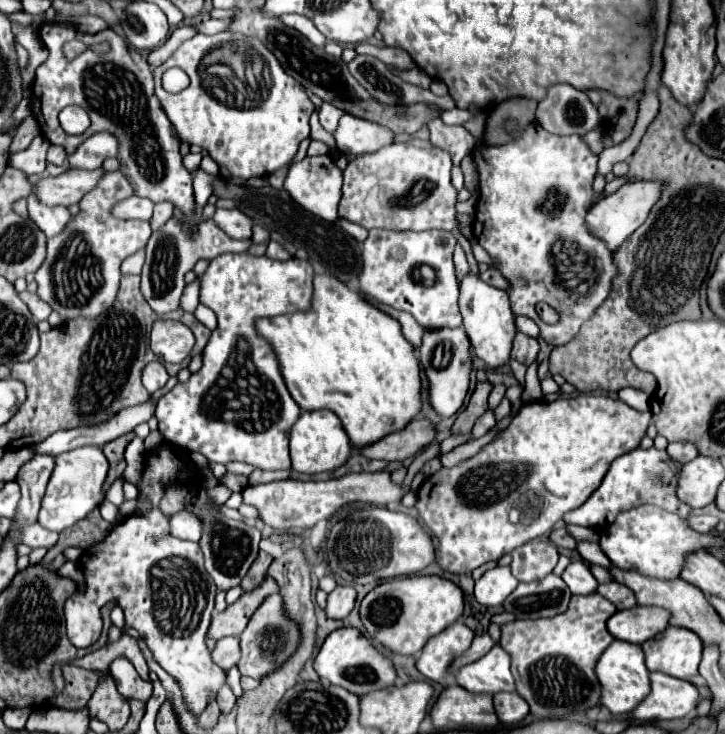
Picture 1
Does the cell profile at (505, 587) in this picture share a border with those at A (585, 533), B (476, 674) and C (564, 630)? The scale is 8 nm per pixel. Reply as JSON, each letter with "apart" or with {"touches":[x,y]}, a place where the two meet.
{"A":"apart","B":"apart","C":"apart"}

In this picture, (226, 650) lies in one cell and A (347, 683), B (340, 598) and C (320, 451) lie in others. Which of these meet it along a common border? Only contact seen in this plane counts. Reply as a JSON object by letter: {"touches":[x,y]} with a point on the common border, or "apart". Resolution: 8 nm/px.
{"A":"apart","B":"apart","C":"apart"}

